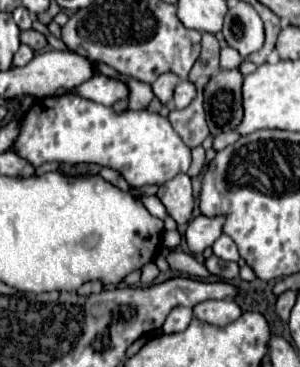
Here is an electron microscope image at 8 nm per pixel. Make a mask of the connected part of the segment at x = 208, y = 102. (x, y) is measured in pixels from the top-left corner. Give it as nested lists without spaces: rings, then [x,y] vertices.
[[[219,70],[203,88],[203,108],[211,136],[235,130],[243,118],[241,106],[243,76],[235,70]]]

